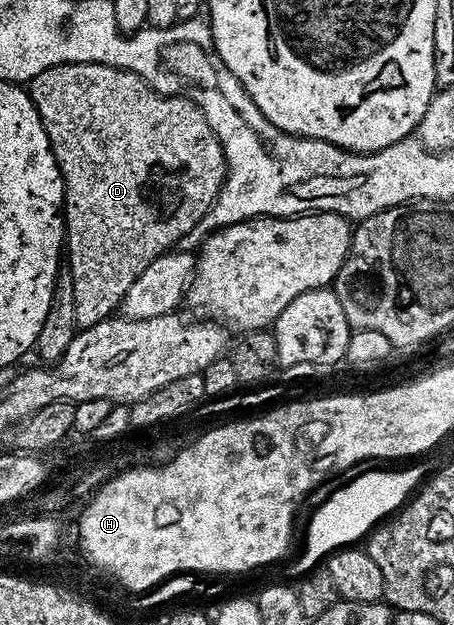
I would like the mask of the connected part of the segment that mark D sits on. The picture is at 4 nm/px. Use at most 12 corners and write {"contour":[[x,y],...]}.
{"contour":[[124,68],[27,88],[73,216],[77,328],[209,216],[221,143]]}

